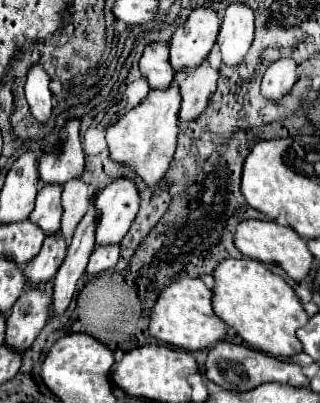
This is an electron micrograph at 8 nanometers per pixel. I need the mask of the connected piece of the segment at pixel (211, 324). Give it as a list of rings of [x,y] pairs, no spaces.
[[[200,277],[178,279],[160,293],[156,307],[150,317],[150,333],[160,341],[180,347],[186,351],[212,349],[216,343],[224,341],[228,335],[228,325],[212,309],[212,289],[204,285]]]

